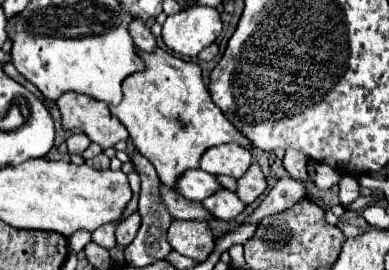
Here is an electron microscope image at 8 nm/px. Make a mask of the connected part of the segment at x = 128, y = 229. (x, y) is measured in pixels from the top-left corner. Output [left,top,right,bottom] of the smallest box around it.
[116,213,140,247]

